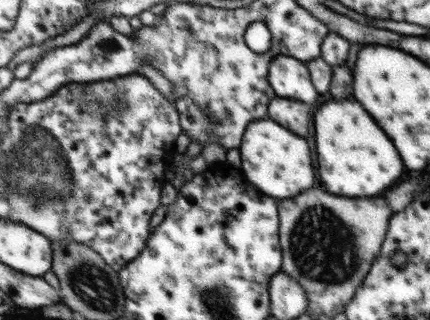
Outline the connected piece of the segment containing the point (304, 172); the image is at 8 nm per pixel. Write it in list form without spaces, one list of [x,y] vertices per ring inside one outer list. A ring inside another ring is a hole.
[[[270,119],[254,121],[246,127],[246,133],[240,145],[240,155],[242,155],[240,170],[243,176],[246,175],[250,183],[254,183],[269,197],[282,197],[282,199],[294,197],[300,191],[310,189],[316,181],[306,139],[290,133],[288,129],[280,127]]]

